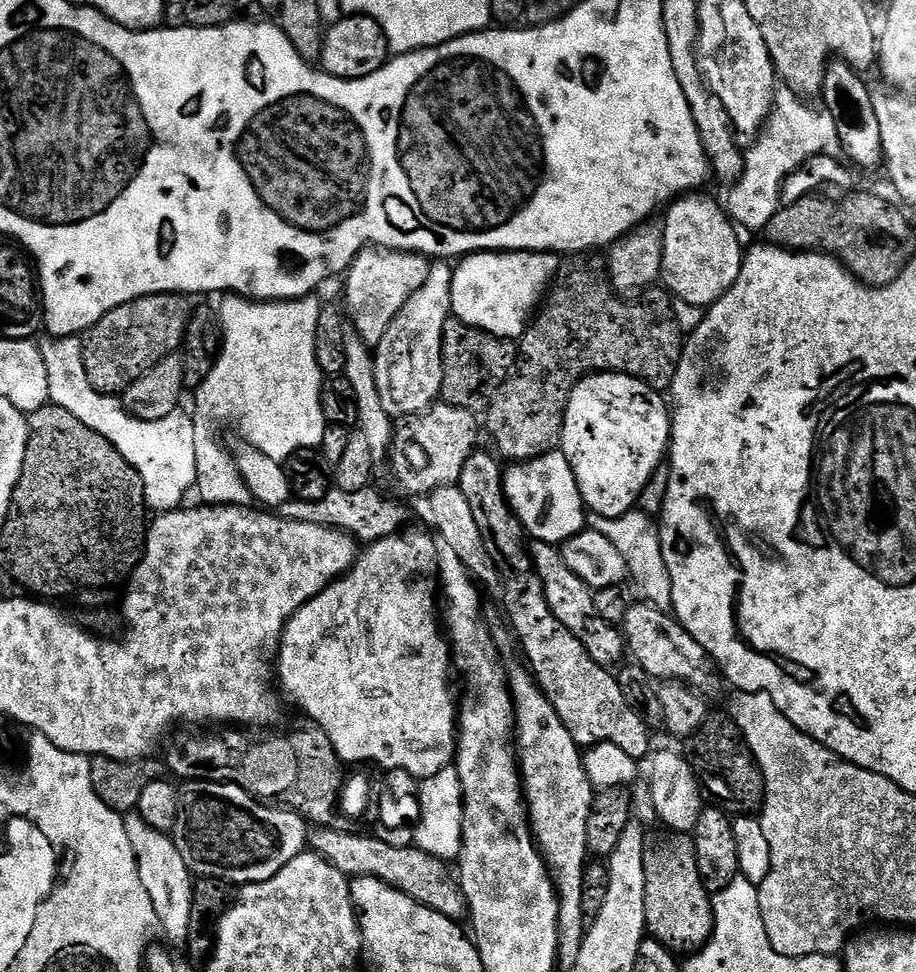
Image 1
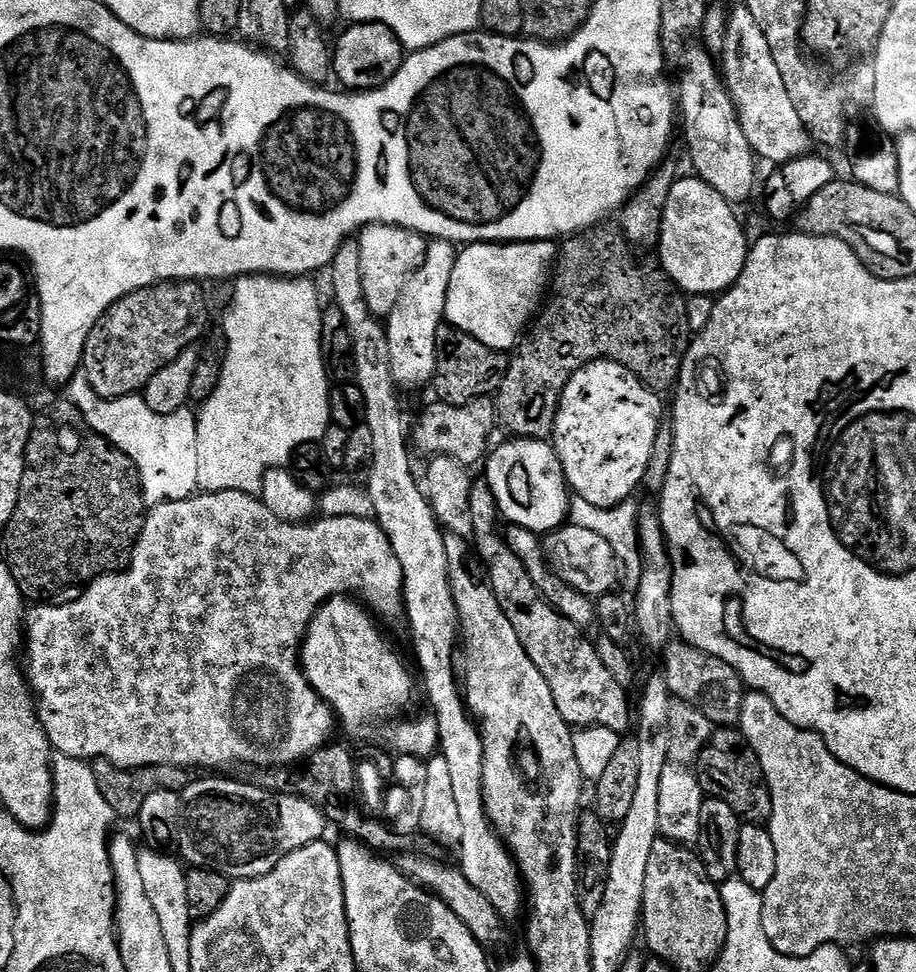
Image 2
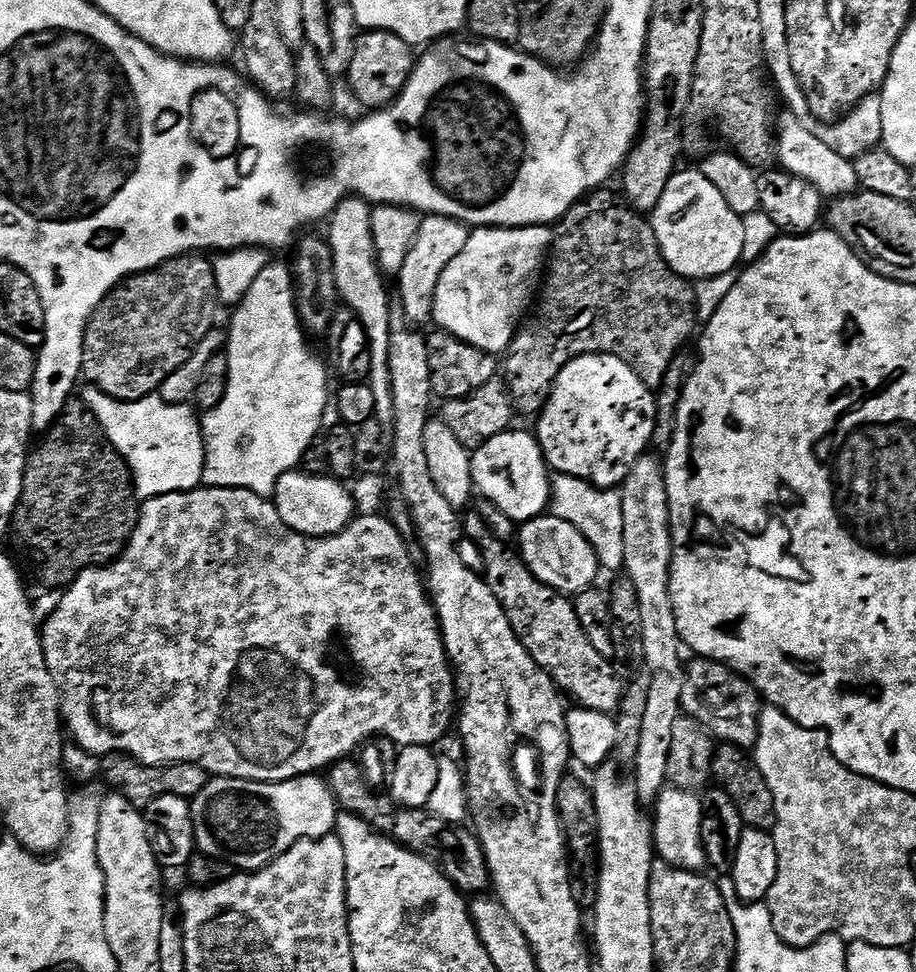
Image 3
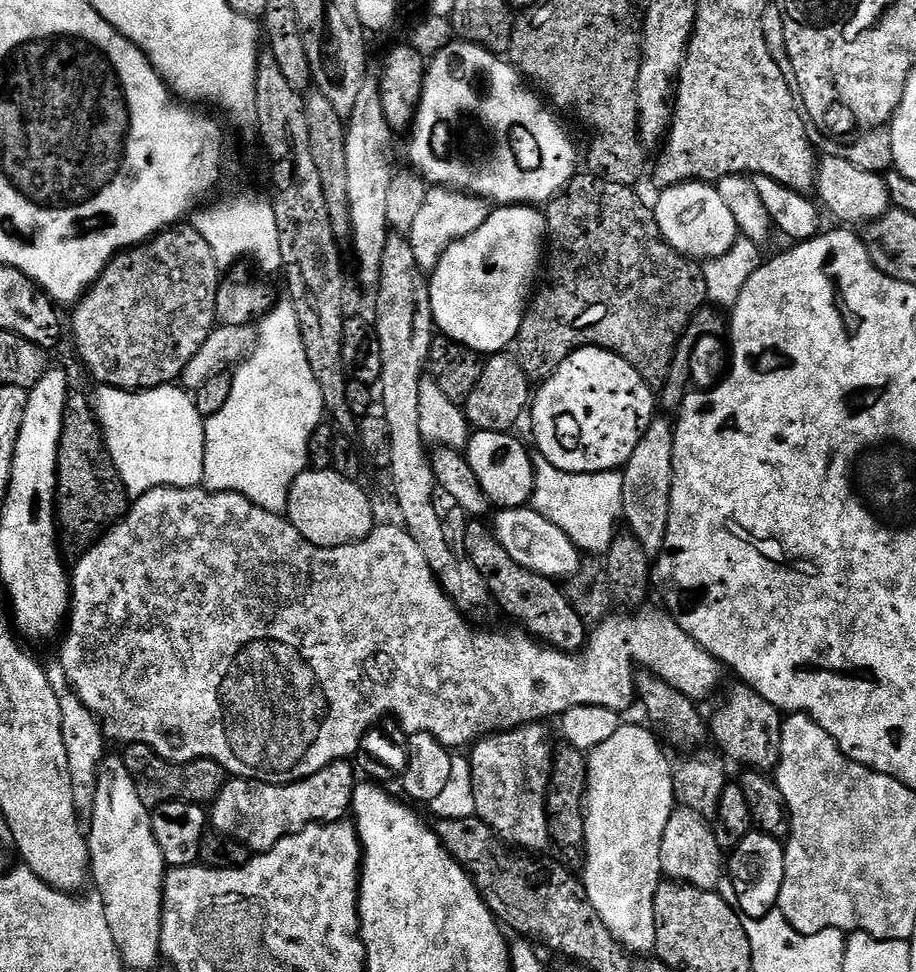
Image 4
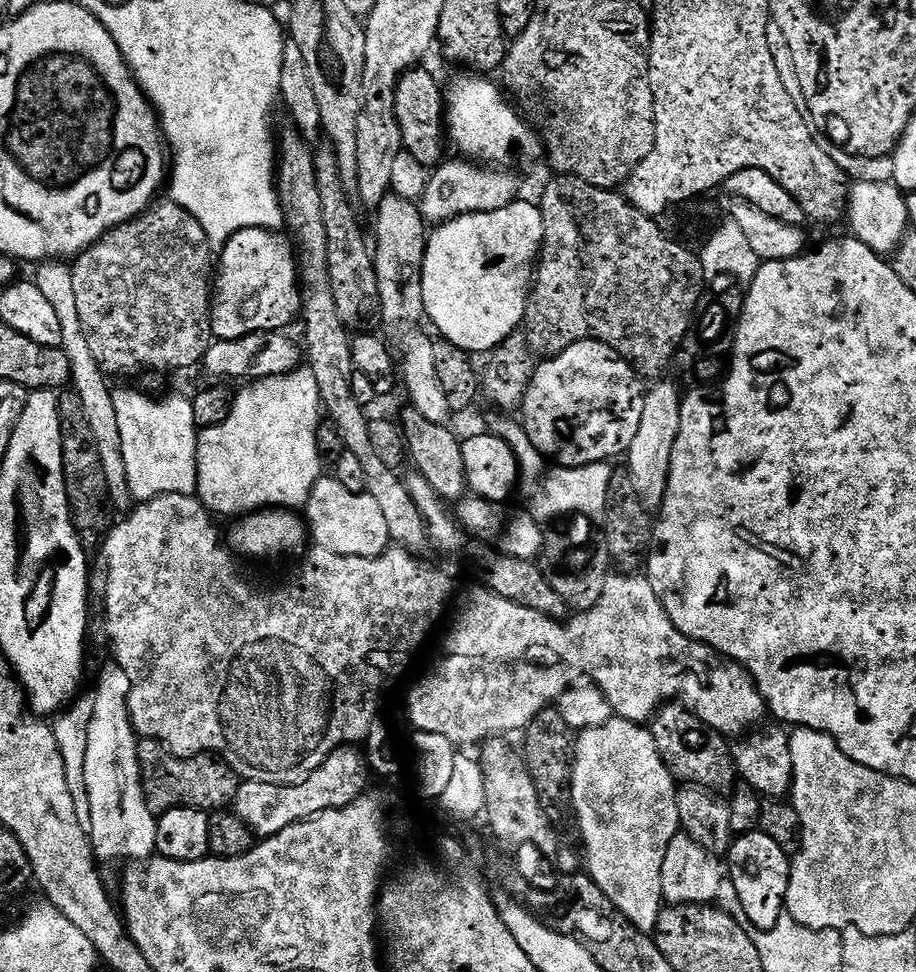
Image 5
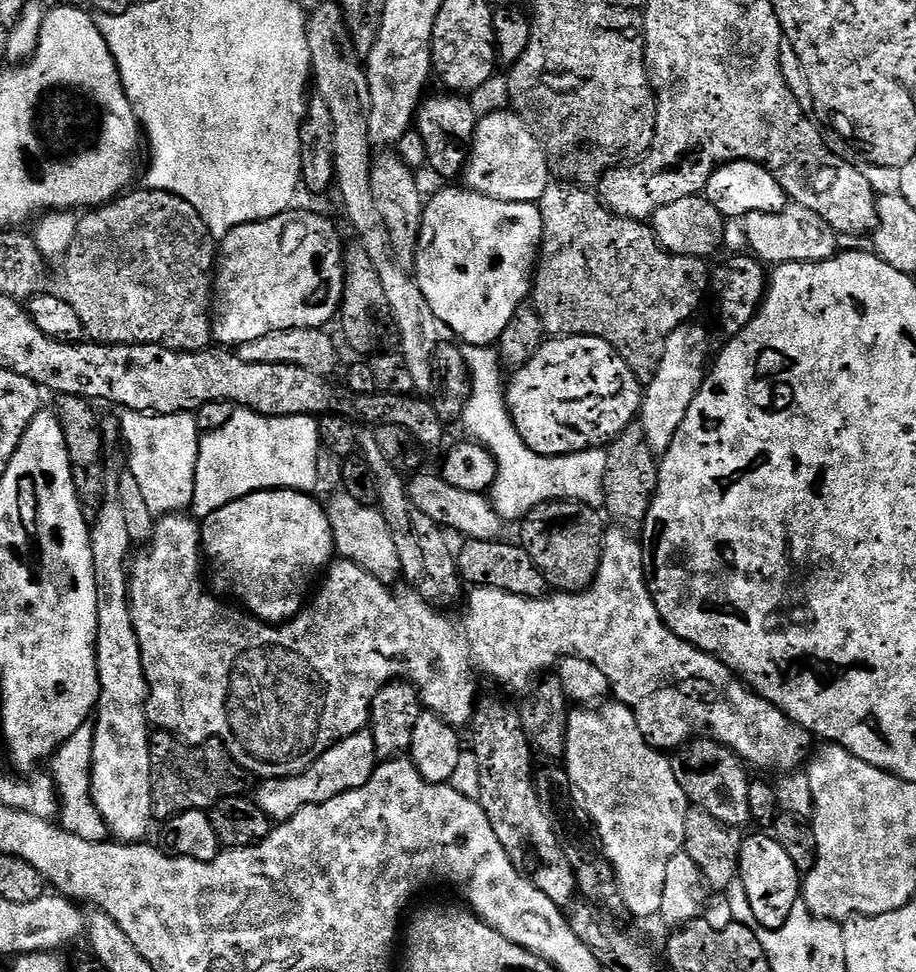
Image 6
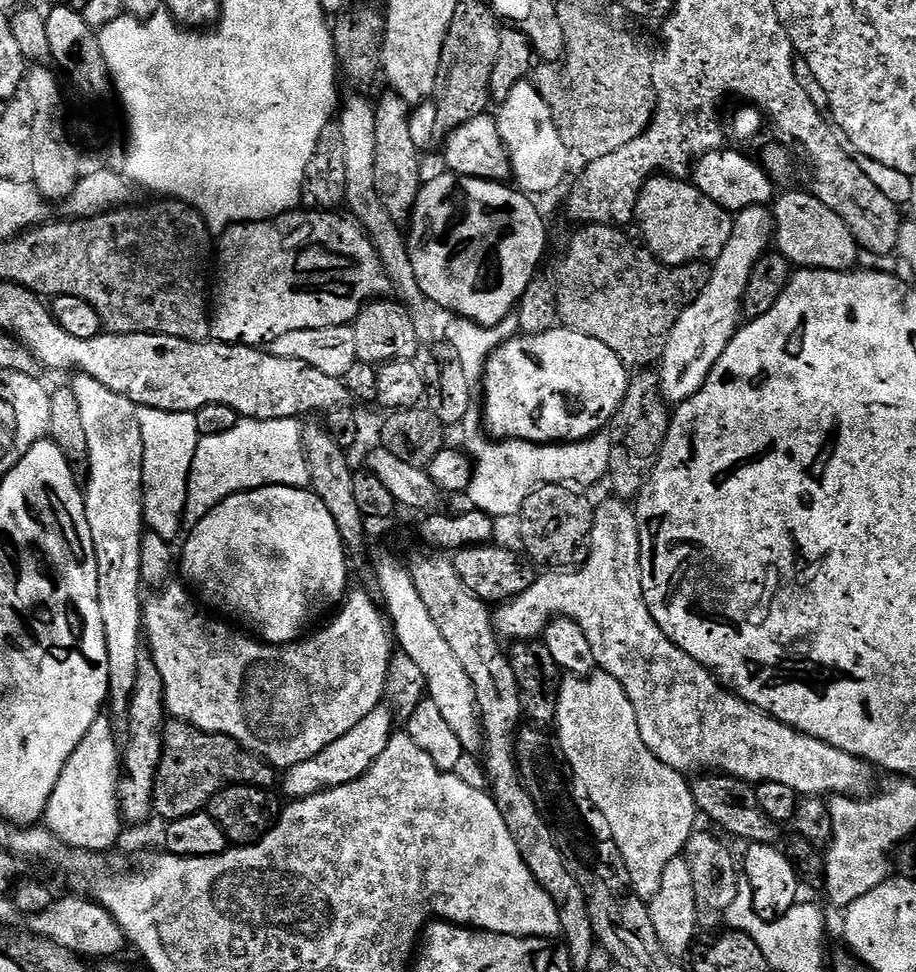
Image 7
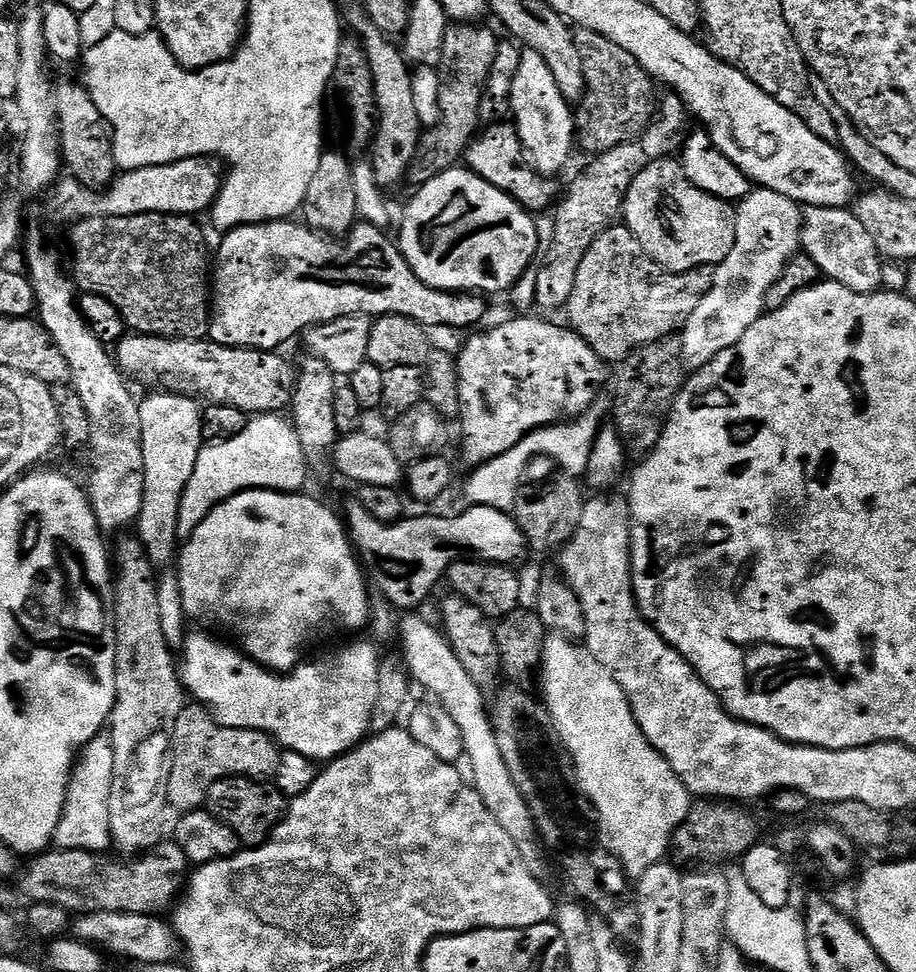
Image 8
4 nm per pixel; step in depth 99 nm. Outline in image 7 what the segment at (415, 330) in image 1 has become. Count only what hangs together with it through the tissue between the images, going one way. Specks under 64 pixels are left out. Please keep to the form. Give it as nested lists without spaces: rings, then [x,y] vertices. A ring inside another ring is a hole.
[[[535,83],[516,84],[514,90],[510,90],[510,98],[503,100],[499,108],[496,125],[508,149],[515,187],[525,194],[554,191],[563,182],[564,175],[569,175],[568,151],[560,128],[550,114],[550,106],[546,106],[542,94],[538,94]]]

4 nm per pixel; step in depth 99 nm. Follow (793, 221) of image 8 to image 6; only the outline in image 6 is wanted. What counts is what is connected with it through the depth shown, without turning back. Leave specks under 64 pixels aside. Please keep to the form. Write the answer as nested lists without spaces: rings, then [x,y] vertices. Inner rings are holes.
[[[685,326],[670,334],[662,362],[654,378],[646,385],[646,395],[640,401],[638,426],[644,432],[644,441],[656,454],[664,453],[670,442],[674,442],[674,434],[678,434],[678,426],[682,426],[682,418],[686,418],[690,402],[694,402],[698,390],[704,384],[706,365],[709,363],[704,353],[704,332],[692,327]]]

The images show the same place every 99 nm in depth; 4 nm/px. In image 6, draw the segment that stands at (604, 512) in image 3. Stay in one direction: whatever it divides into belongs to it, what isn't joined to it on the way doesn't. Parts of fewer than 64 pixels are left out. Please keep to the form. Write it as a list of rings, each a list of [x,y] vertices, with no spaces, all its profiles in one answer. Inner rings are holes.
[[[492,351],[480,352],[480,360],[476,360],[476,396],[470,394],[466,402],[466,410],[462,417],[462,425],[469,432],[471,439],[489,452],[496,459],[496,477],[490,489],[492,509],[500,516],[501,521],[523,521],[529,512],[550,500],[570,500],[577,504],[597,506],[604,503],[604,475],[606,474],[606,451],[603,447],[587,448],[585,452],[575,452],[569,456],[543,456],[530,446],[524,444],[523,438],[514,426],[512,416],[508,412],[506,399],[506,372],[501,360],[492,360]]]

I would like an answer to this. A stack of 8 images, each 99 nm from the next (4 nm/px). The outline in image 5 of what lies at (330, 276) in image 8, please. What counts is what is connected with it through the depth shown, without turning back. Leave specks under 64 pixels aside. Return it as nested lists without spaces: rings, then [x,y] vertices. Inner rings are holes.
[[[244,228],[221,245],[211,306],[211,330],[216,340],[237,340],[250,333],[283,331],[302,311],[298,258],[285,233]]]

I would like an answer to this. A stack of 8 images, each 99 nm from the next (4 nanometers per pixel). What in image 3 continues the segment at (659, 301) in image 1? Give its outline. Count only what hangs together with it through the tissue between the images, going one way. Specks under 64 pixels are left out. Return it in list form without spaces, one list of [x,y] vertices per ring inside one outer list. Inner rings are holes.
[[[597,190],[585,196],[555,225],[555,239],[546,264],[548,281],[545,284],[543,281],[536,313],[534,308],[532,321],[530,316],[517,331],[502,360],[502,379],[508,385],[512,407],[519,415],[521,412],[531,418],[539,417],[558,374],[579,356],[616,356],[642,378],[647,388],[657,390],[672,360],[681,355],[680,347],[691,338],[695,328],[697,331],[695,287],[667,264],[649,217],[618,196],[616,200],[615,194],[608,191]]]

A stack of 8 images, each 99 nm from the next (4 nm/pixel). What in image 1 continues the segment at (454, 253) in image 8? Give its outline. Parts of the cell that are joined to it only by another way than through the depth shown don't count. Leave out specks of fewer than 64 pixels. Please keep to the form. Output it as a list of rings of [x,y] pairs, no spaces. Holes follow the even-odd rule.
[[[473,252],[455,265],[452,274],[452,316],[503,340],[519,341],[528,330],[530,317],[541,307],[561,263],[554,252]]]

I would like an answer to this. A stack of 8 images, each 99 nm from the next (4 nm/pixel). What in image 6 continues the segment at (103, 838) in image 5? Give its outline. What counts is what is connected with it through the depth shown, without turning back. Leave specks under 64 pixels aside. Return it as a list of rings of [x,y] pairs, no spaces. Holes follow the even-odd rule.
[[[116,498],[105,499],[95,516],[96,524],[94,520],[90,531],[98,596],[96,665],[100,697],[94,713],[96,729],[92,751],[92,801],[109,833],[117,841],[140,842],[147,837],[144,835],[148,827],[154,824],[154,817],[150,725],[144,713],[148,683],[128,605],[128,570],[134,543],[126,527],[122,506]]]

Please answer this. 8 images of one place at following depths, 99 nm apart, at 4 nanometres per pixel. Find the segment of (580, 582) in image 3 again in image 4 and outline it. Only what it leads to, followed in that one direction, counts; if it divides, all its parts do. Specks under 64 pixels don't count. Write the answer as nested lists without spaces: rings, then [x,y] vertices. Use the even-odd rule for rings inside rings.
[[[501,508],[495,516],[494,531],[498,542],[504,547],[506,554],[510,554],[514,562],[518,562],[518,566],[526,566],[526,570],[534,570],[557,582],[567,581],[569,576],[580,569],[582,553],[576,543],[562,530],[558,530],[554,522],[542,518],[542,514],[538,514],[535,508]]]

